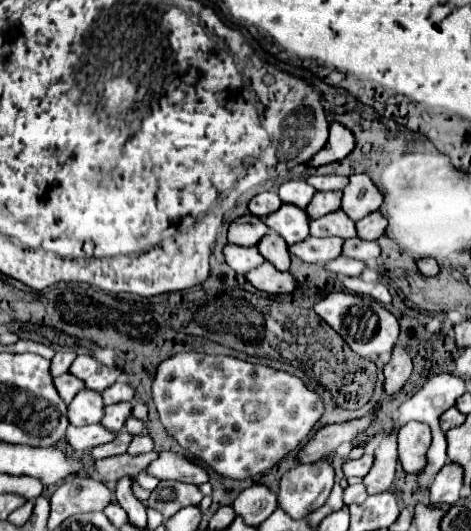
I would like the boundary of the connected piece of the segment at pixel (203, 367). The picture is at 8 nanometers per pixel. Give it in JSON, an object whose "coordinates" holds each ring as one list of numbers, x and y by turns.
{"coordinates":[[190,351,172,355,160,363,152,383,152,397,166,431,192,457,230,479,254,477,276,465,286,453,298,449,308,439,314,423,324,413,318,393,286,371,276,371,266,365,252,365,226,355,204,355]]}

